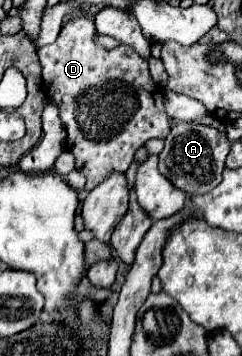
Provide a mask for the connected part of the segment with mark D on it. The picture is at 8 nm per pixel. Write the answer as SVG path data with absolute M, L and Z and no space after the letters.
M77 16L61 28L59 38L53 44L37 50L43 68L41 74L45 92L59 102L59 116L67 128L67 144L71 144L69 150L75 156L77 170L87 176L87 190L93 190L111 172L127 172L137 148L151 138L165 138L169 134L163 92L161 86L149 76L147 60L125 44L107 50L95 42L95 36L97 32L93 20L87 16Z

